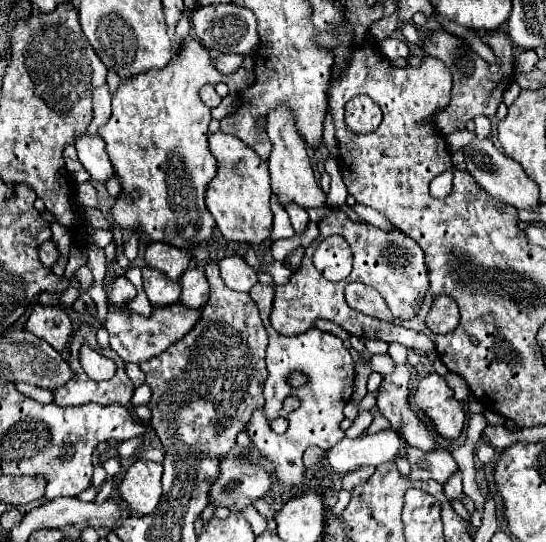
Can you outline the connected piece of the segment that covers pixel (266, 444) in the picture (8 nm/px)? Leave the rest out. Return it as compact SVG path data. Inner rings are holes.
M262 283L254 285L254 289L250 291L250 297L256 303L262 323L268 331L268 349L266 349L268 377L264 383L266 405L264 405L264 409L254 411L250 425L248 425L248 435L250 435L252 443L260 449L260 453L274 463L276 477L286 487L292 487L292 485L300 485L304 481L306 467L302 463L302 455L308 447L316 445L316 447L328 451L338 441L342 441L342 435L344 435L344 431L340 429L340 423L344 419L342 409L352 397L354 361L350 357L350 351L344 347L342 339L338 339L330 333L322 333L320 329L312 327L306 333L296 335L296 337L284 337L284 335L276 333L270 325L274 299L274 288L270 285L262 285ZM292 371L302 371L306 375L308 383L300 385L300 387L292 387L288 383ZM288 395L298 395L302 401L302 405L292 413L286 413L282 409L282 401ZM276 417L288 419L288 429L282 435L276 435L270 429L270 421Z

